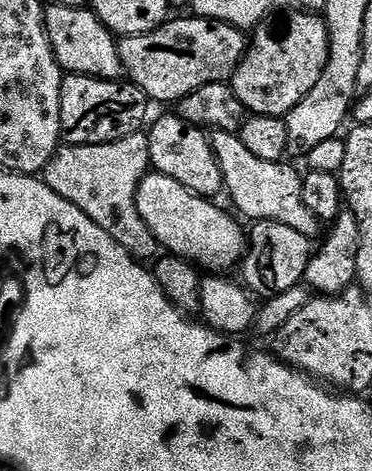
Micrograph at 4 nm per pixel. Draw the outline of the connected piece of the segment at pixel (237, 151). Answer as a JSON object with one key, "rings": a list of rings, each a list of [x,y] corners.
{"rings":[[[214,131],[211,143],[221,167],[224,191],[229,191],[234,206],[238,208],[236,211],[246,221],[279,222],[283,226],[291,226],[291,230],[299,230],[299,234],[316,237],[319,221],[311,214],[311,210],[307,210],[307,202],[303,202],[303,176],[300,171],[297,173],[295,169],[288,168],[285,162],[263,162],[263,158],[255,158],[255,154],[251,154],[251,150],[247,150],[241,141],[240,135],[231,132]]]}

